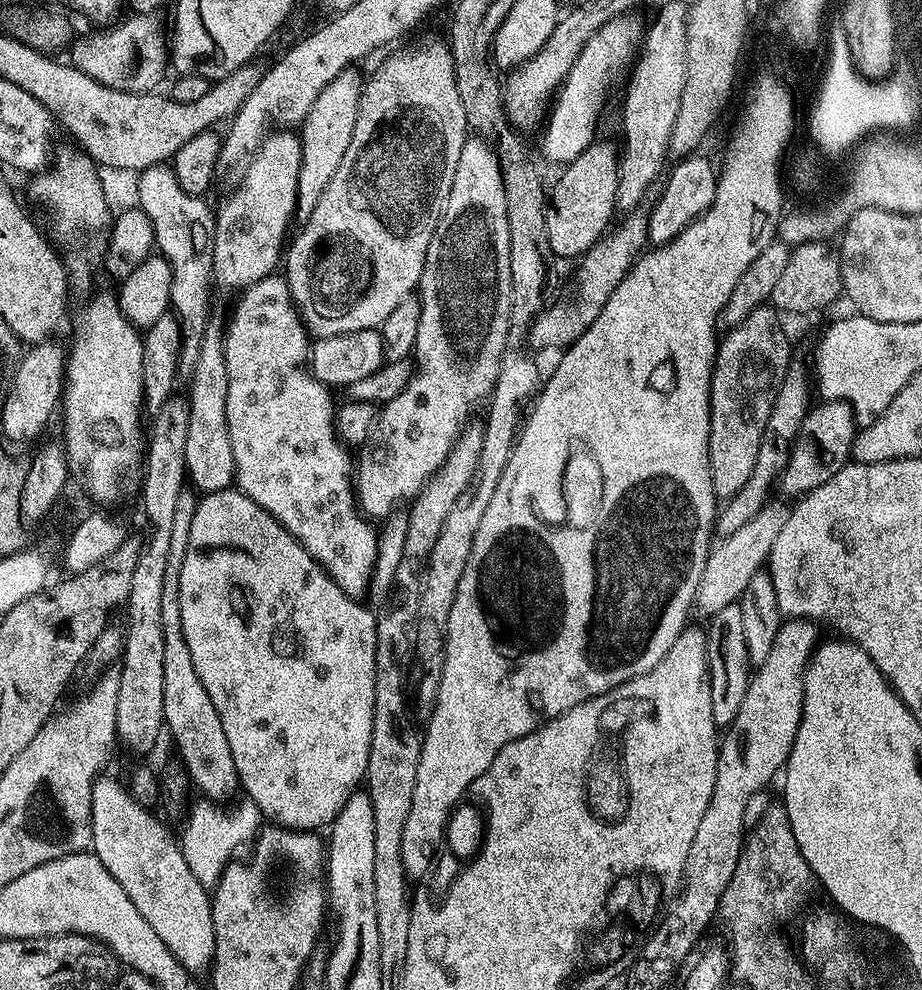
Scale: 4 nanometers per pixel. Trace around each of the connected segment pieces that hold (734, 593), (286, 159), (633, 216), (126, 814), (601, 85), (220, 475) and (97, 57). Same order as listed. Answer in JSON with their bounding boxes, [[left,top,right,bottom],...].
[[694,502,789,618],[214,130,302,290],[527,210,649,350],[92,774,214,974],[540,14,642,166],[186,322,236,494],[70,14,170,93]]

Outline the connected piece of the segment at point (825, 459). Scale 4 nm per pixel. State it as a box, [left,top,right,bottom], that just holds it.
[778,400,858,498]

